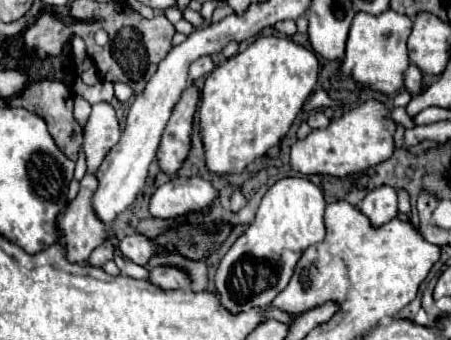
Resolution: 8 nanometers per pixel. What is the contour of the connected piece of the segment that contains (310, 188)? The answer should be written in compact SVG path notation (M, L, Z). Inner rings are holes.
M305 177L279 179L265 193L253 223L233 243L217 269L215 291L221 295L221 305L233 313L269 305L287 287L303 251L325 237L325 207L319 185Z

